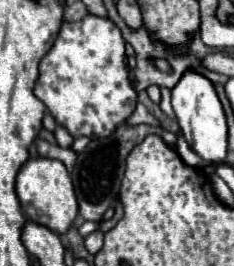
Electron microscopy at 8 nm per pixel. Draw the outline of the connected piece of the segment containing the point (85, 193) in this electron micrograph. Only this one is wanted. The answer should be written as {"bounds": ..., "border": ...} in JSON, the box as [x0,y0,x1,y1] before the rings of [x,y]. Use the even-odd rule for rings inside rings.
{"bounds":[72,124,176,222],"border":[[[120,124],[114,134],[106,136],[106,138],[92,138],[90,144],[84,148],[84,152],[78,154],[76,166],[72,170],[72,182],[74,182],[74,190],[76,190],[76,198],[78,198],[78,206],[80,206],[80,216],[84,220],[90,222],[100,222],[104,212],[116,204],[118,200],[118,190],[120,190],[120,182],[124,176],[124,168],[126,168],[126,158],[130,154],[130,150],[134,146],[138,146],[148,134],[156,134],[160,136],[172,150],[176,150],[176,136],[164,128],[156,128],[156,126],[130,126],[130,124]]]}

